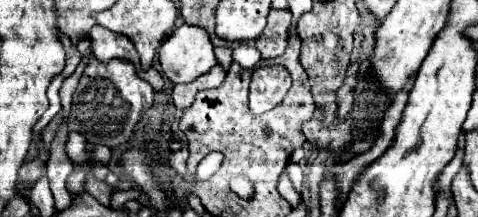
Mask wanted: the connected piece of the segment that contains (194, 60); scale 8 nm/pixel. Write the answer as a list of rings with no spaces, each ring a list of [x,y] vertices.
[[[184,23],[160,47],[162,71],[172,83],[194,81],[218,63],[212,49],[214,45],[204,27]]]

